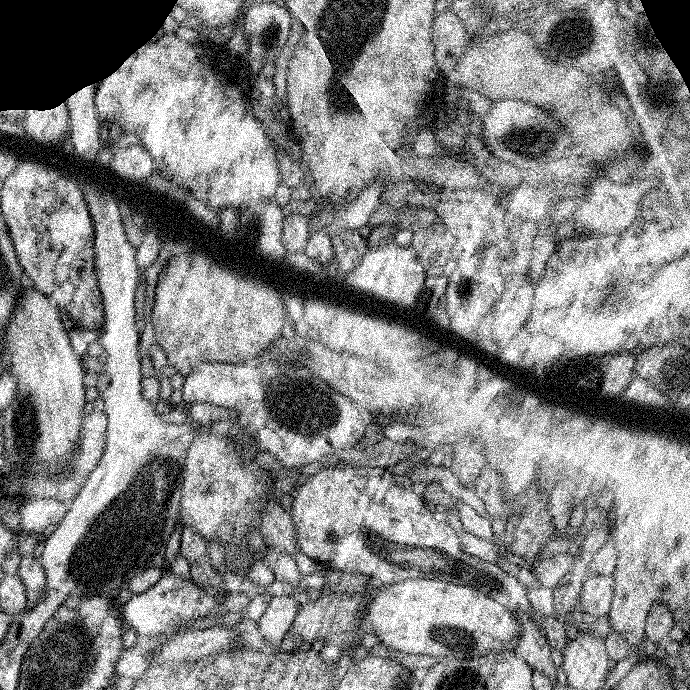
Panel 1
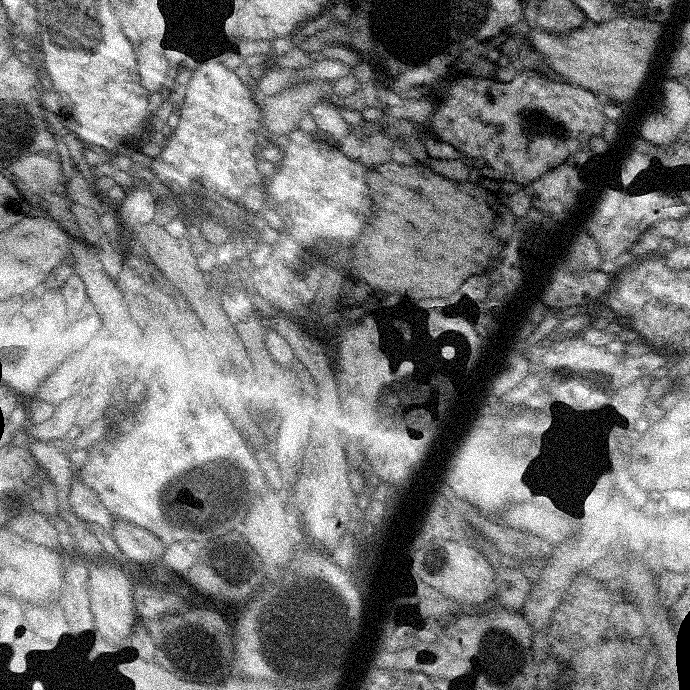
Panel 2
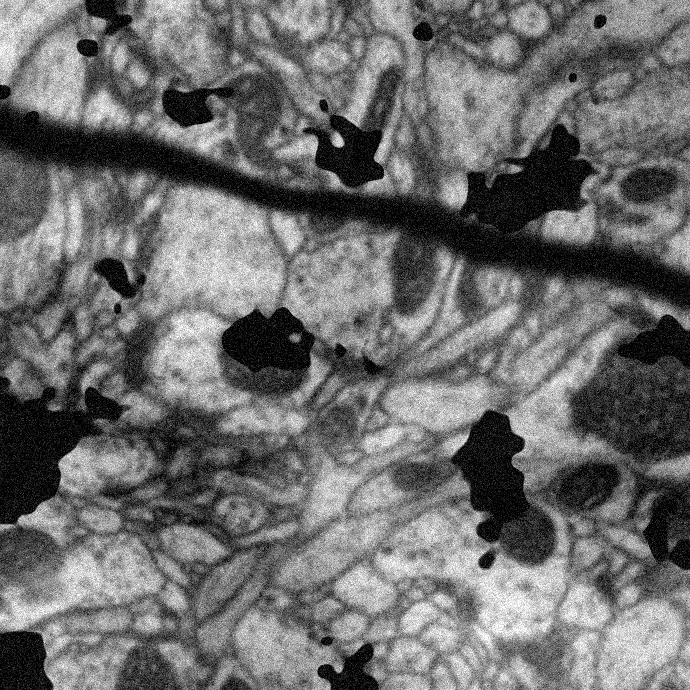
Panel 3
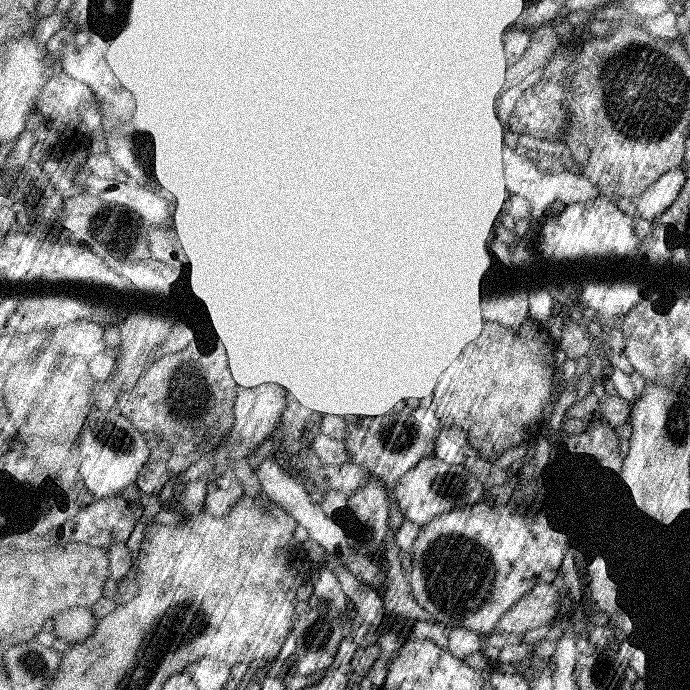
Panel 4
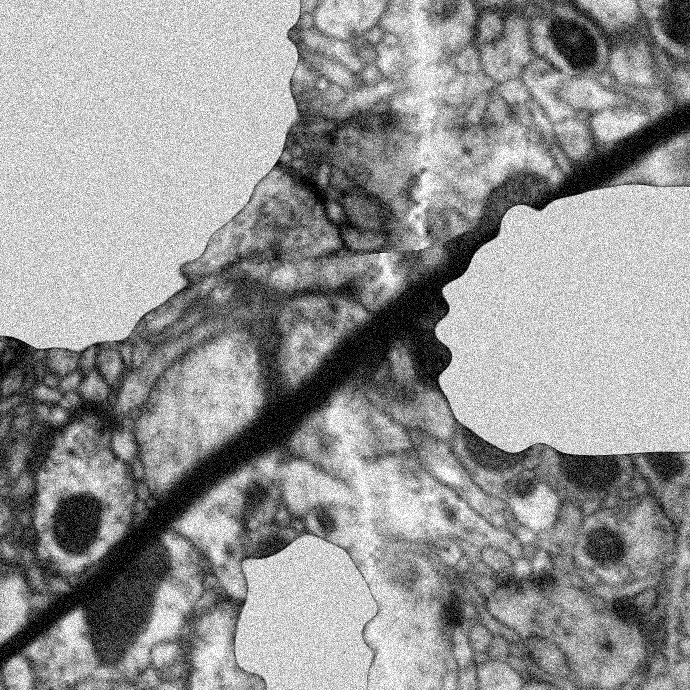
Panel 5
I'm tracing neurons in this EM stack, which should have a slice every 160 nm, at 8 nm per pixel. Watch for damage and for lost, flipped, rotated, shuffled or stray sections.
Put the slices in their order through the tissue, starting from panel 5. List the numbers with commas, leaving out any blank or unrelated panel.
5, 2, 3, 4, 1

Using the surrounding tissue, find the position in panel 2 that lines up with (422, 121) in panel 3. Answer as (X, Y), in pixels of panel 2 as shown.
(545, 420)

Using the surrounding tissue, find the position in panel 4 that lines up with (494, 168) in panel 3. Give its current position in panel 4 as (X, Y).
(206, 547)

